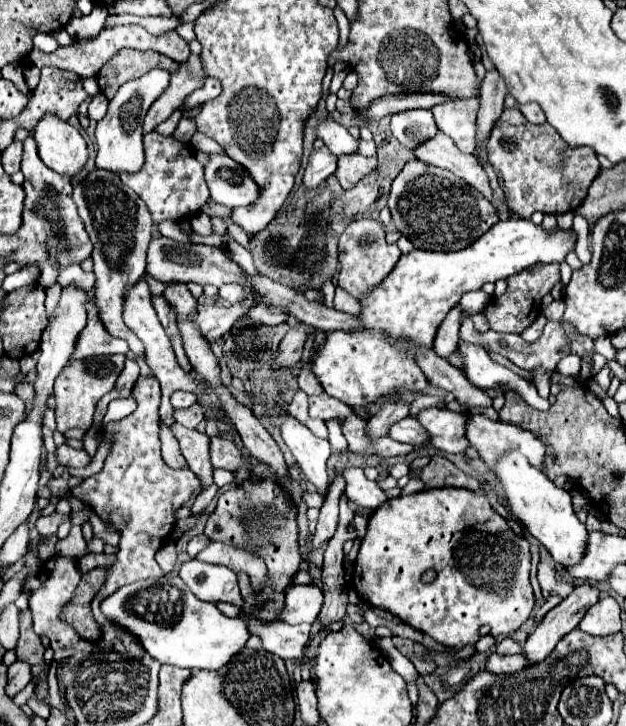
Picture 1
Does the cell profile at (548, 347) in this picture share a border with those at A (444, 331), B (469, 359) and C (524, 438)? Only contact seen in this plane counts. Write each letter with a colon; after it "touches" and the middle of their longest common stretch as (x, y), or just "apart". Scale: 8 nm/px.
A: touches (458, 331)
B: touches (473, 343)
C: apart

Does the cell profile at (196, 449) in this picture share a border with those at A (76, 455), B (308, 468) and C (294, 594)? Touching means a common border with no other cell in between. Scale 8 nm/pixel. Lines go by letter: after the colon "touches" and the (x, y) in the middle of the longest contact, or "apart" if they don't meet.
A: apart
B: apart
C: apart

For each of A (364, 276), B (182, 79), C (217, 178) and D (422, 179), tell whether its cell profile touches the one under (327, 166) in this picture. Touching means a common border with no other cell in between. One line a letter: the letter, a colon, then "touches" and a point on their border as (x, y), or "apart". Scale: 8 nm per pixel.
A: apart
B: apart
C: apart
D: apart

